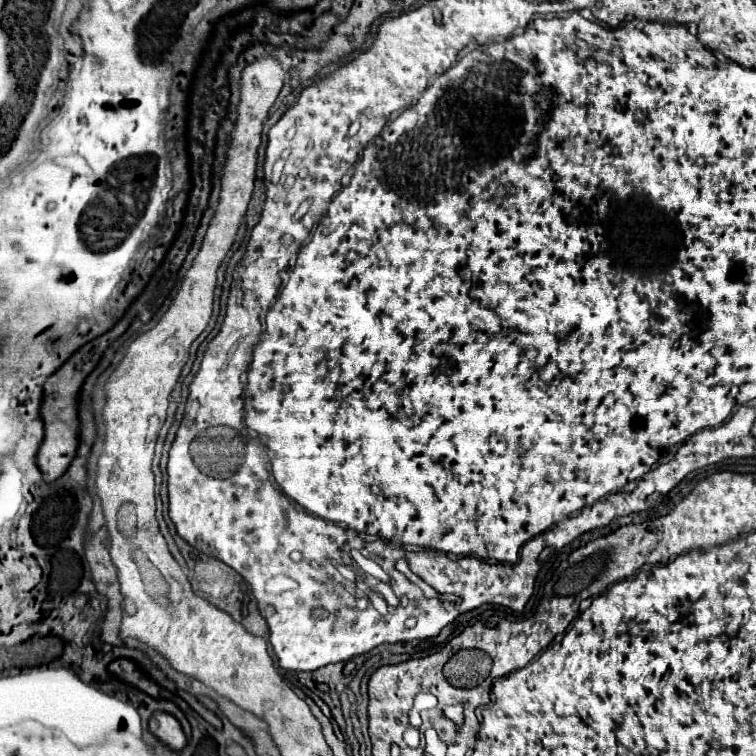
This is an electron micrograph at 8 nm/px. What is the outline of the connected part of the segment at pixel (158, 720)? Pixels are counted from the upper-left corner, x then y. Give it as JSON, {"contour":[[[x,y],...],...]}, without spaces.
{"contour":[[[163,711],[153,713],[153,717],[149,719],[149,731],[175,751],[181,751],[187,743],[181,723],[171,713],[163,713]]]}

